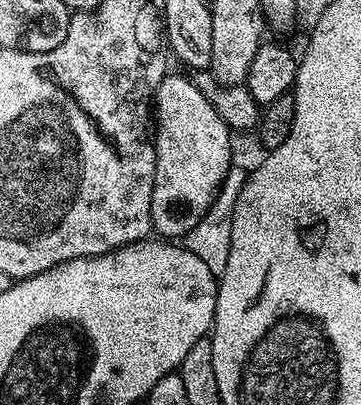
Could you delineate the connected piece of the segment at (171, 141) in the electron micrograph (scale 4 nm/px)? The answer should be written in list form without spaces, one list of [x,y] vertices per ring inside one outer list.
[[[190,76],[164,77],[153,98],[153,140],[155,143],[155,174],[151,196],[151,227],[160,238],[183,239],[205,215],[219,193],[225,175],[231,170],[231,137],[233,130],[221,120],[209,99],[191,81]]]

